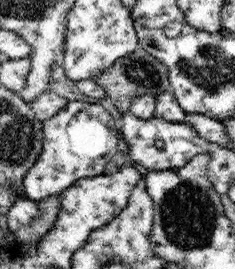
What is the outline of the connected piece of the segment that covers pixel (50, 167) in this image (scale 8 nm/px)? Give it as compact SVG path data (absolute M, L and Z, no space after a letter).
M71 101L53 118L43 121L43 150L35 165L23 178L28 199L35 202L60 195L73 186L77 179L103 175L107 162L117 152L121 140L118 126L107 126L97 114L97 106L85 101Z

